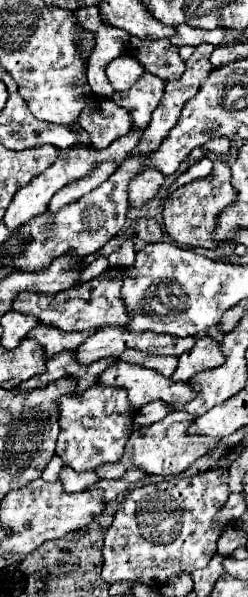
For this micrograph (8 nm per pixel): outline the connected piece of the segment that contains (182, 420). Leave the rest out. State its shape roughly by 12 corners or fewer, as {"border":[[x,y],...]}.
{"border":[[172,410],[134,430],[122,458],[96,470],[120,478],[130,464],[176,476],[222,438],[190,436],[196,416]]}

